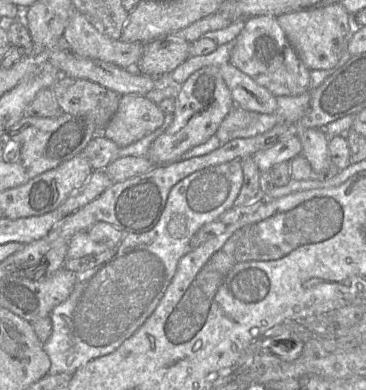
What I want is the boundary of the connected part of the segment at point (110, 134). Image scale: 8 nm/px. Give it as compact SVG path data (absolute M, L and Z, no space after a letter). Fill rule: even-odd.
M122 95L116 113L102 135L119 148L124 148L158 129L163 124L164 117L158 104L145 95Z

